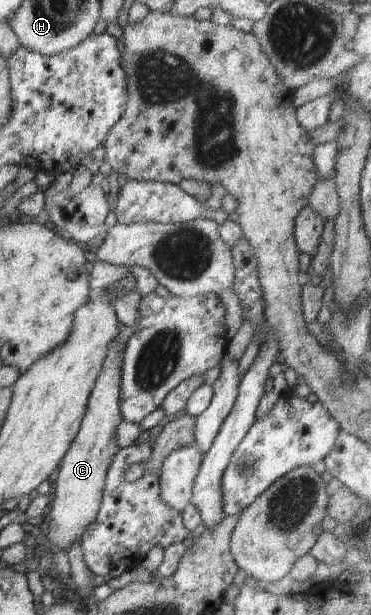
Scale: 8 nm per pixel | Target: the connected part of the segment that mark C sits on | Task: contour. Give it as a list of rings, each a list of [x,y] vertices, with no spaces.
[[[113,341],[109,346],[107,358],[103,362],[103,370],[91,390],[87,410],[81,422],[81,428],[75,440],[63,457],[54,483],[53,497],[49,516],[49,533],[47,538],[51,544],[52,552],[67,551],[72,544],[81,538],[87,526],[95,520],[107,469],[111,466],[113,458],[120,451],[117,445],[117,426],[121,424],[122,416],[119,412],[119,396],[121,394],[121,366],[123,366],[123,352],[125,344]]]

